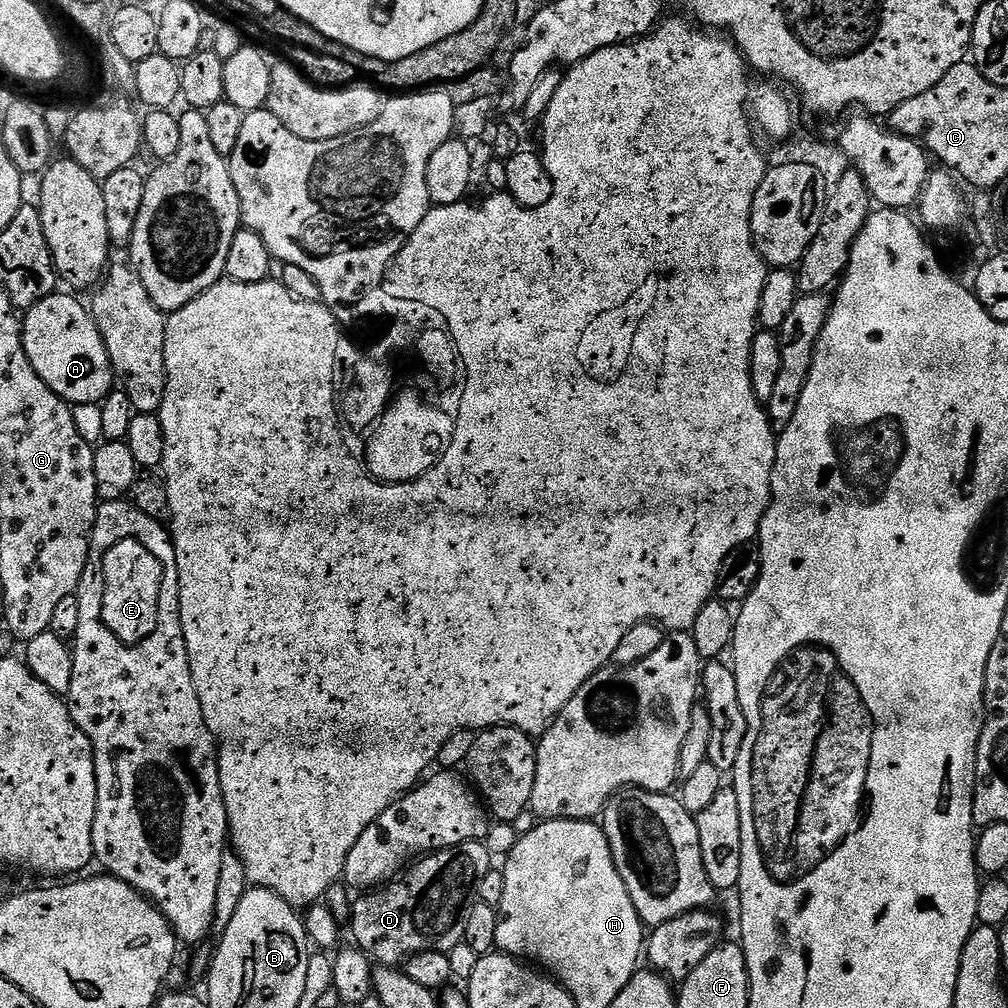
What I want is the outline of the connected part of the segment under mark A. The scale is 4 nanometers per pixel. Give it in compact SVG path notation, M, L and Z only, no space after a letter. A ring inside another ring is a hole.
M50 295L23 313L22 351L54 394L73 406L99 405L114 391L114 373L106 342L92 321L91 311L74 297L60 295Z

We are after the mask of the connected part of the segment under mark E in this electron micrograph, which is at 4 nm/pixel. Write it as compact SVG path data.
M123 539L105 552L103 622L123 644L140 644L157 628L157 622L160 620L160 596L165 567L160 559L147 550L141 540Z

